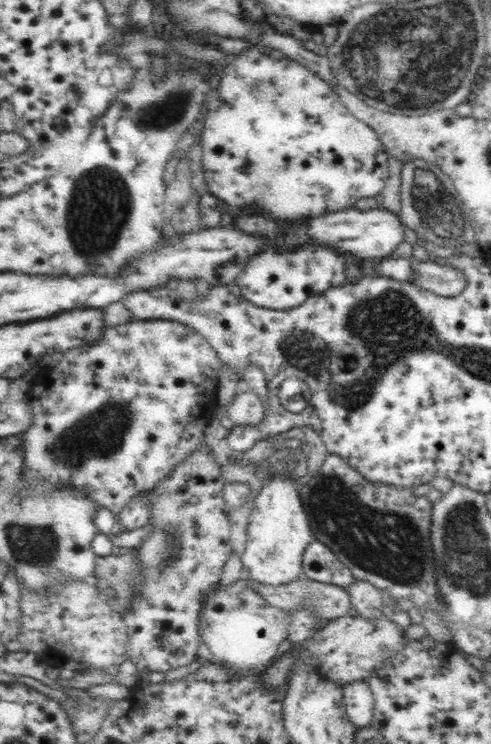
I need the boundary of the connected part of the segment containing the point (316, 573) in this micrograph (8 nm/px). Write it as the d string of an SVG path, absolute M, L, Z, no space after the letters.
M314 540L304 551L303 577L347 588L356 579L351 570L324 543Z

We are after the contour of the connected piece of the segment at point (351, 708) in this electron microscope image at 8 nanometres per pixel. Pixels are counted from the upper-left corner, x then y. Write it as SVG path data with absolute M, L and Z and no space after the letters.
M366 680L344 685L342 692L350 722L357 728L368 727L374 716L374 697Z

